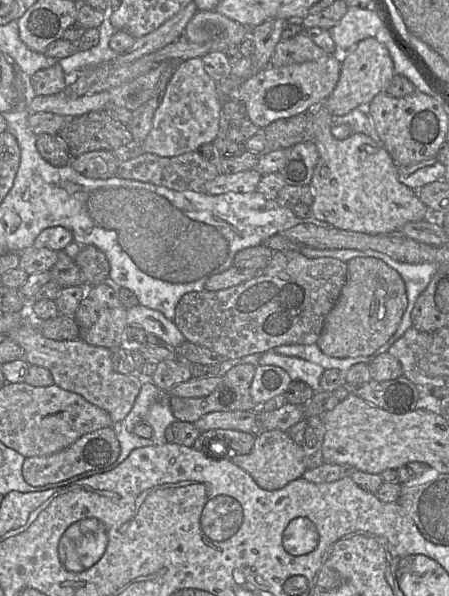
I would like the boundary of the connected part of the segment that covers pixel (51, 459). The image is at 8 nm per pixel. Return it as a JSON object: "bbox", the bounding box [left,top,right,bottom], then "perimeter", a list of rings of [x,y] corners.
{"bbox":[22,427,120,486],"perimeter":[[[106,427],[80,437],[72,445],[57,453],[47,456],[26,457],[22,466],[23,479],[32,486],[43,486],[68,480],[84,472],[94,471],[96,474],[111,470],[116,466],[120,455],[120,444],[112,427]]]}

